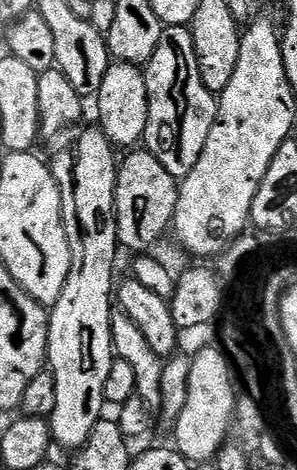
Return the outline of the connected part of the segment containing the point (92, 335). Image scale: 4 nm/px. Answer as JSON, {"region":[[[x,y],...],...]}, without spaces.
{"region":[[[81,128],[80,134],[76,137],[76,142],[69,149],[64,149],[57,155],[53,161],[50,161],[50,168],[54,179],[58,183],[58,191],[60,192],[60,210],[62,211],[62,219],[64,220],[64,230],[66,231],[66,239],[70,243],[70,275],[66,275],[66,287],[62,287],[62,295],[58,295],[58,303],[51,306],[48,314],[48,359],[47,368],[54,375],[54,411],[50,418],[51,440],[61,445],[67,451],[75,451],[82,448],[86,443],[86,439],[90,439],[90,431],[94,431],[94,427],[105,416],[106,402],[104,400],[104,388],[106,387],[106,378],[110,375],[110,367],[114,360],[114,350],[112,347],[112,315],[114,312],[114,281],[112,285],[112,272],[116,269],[116,249],[120,245],[120,236],[118,235],[118,227],[116,226],[116,170],[118,168],[118,157],[115,157],[114,146],[99,128],[92,129]]]}

